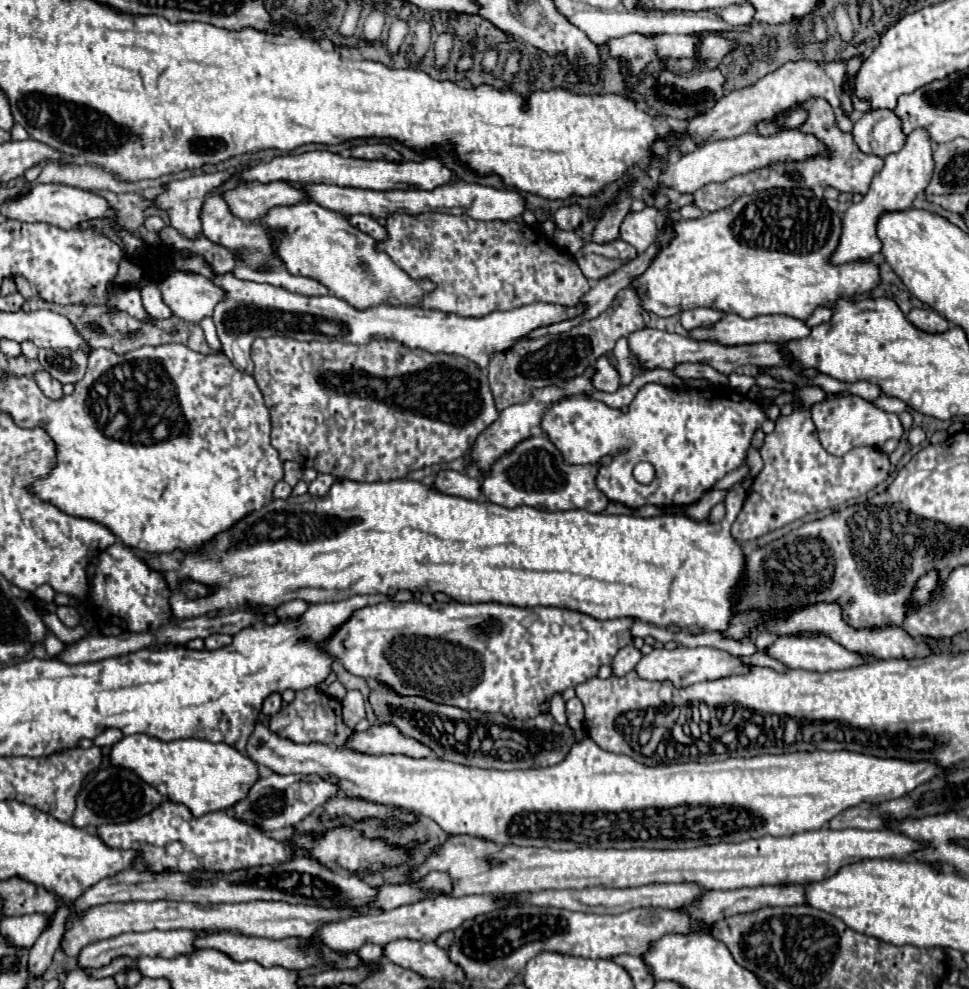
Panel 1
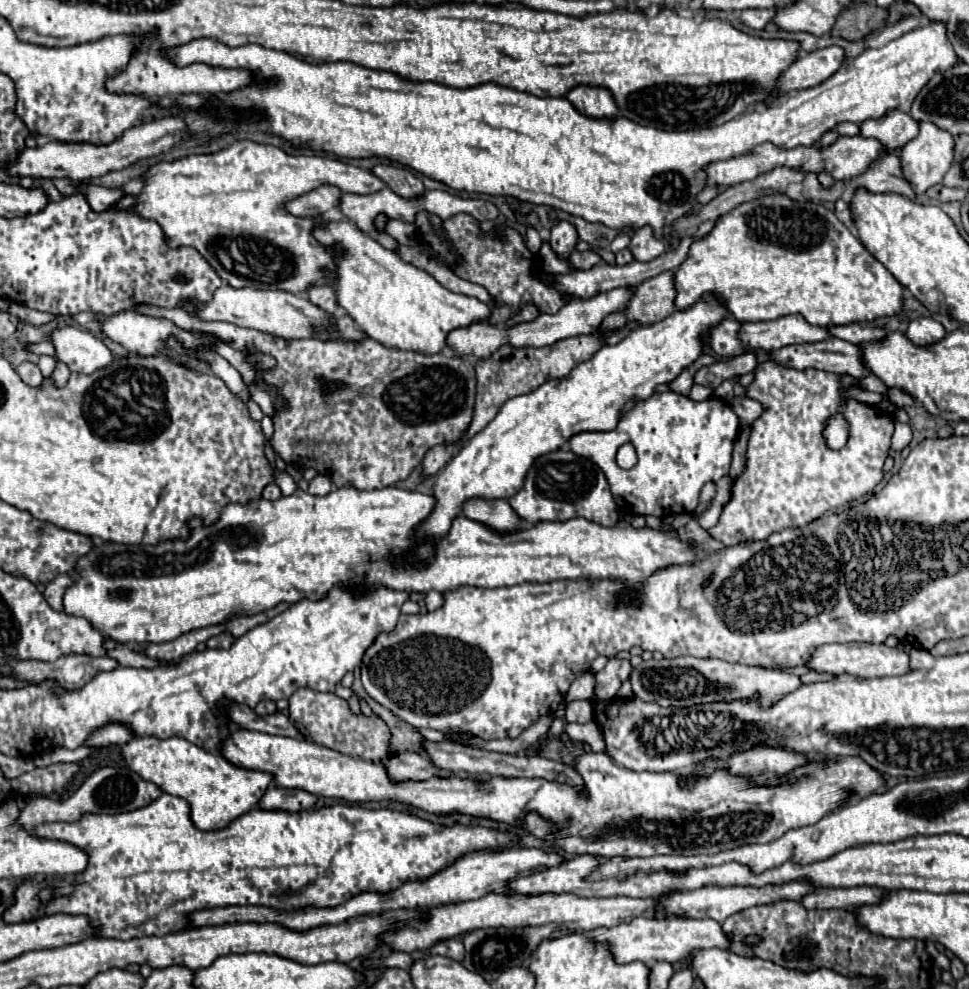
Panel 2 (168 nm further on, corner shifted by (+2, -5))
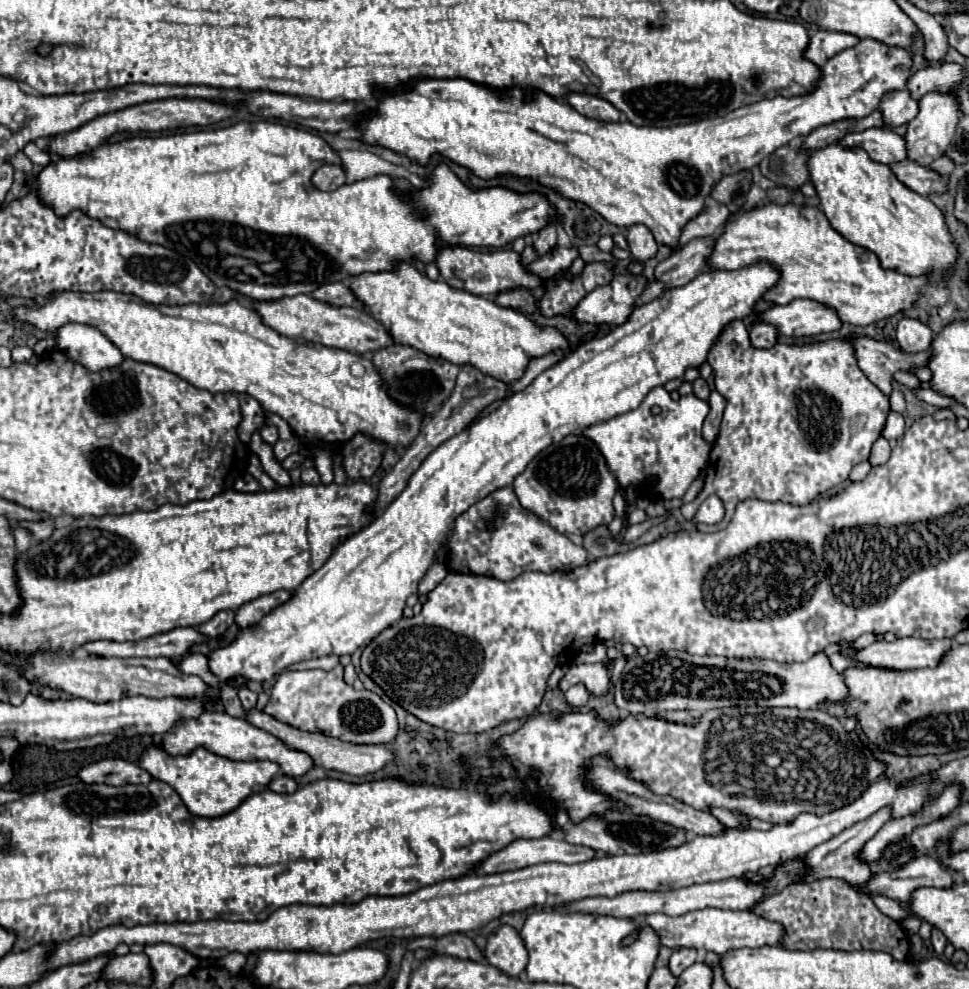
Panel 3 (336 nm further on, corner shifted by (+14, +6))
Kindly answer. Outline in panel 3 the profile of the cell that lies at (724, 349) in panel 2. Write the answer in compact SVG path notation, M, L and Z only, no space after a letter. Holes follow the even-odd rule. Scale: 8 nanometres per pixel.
M734 320L730 324L724 326L722 334L716 338L714 346L710 348L708 352L708 360L706 360L712 368L714 368L714 384L716 384L716 390L726 398L728 406L724 410L724 420L722 420L722 426L720 426L720 434L712 446L712 452L710 452L710 460L708 460L708 466L706 466L706 480L704 480L704 488L700 490L700 494L688 502L688 504L682 504L680 512L686 520L694 520L696 516L696 510L700 508L700 504L710 496L710 494L716 494L722 502L724 502L724 508L726 508L726 516L720 524L714 524L714 526L708 526L708 524L696 524L696 528L700 532L716 532L716 530L722 530L728 526L728 522L732 520L734 516L734 508L738 506L738 502L744 502L744 500L750 500L750 498L756 498L756 500L766 500L766 502L788 502L788 504L796 504L796 506L806 506L810 504L818 494L824 494L826 490L842 484L848 480L848 474L850 470L860 464L862 460L868 460L870 456L870 448L872 444L878 440L880 432L882 432L882 426L886 422L886 416L890 412L890 404L888 404L888 396L884 396L864 374L862 370L858 368L856 364L856 358L854 358L854 350L850 346L850 342L846 340L824 340L824 342L814 342L814 344L774 344L772 348L768 350L754 350L748 342L748 330L746 330L746 324L742 320Z

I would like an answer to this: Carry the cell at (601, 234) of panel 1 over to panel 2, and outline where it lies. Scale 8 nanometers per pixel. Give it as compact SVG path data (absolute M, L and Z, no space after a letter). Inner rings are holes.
M574 251L574 253L568 257L568 261L570 261L570 267L572 267L572 269L590 269L590 267L602 263L602 259L600 259L596 253L592 253L592 251L588 251L588 253Z

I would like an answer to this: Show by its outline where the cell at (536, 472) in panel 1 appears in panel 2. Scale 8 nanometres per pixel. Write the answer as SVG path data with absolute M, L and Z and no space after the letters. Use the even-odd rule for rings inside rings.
M558 449L536 459L526 475L524 487L508 501L512 509L532 525L540 521L568 521L574 517L584 517L604 527L614 527L620 515L602 469L598 469L598 465L590 459L574 455L570 449Z

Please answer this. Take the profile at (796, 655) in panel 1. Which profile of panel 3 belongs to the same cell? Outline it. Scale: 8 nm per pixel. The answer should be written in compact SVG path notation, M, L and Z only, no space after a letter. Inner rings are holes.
M900 638L896 642L876 640L868 648L856 650L852 642L838 642L840 654L862 664L884 666L896 670L914 670L936 666L938 658L950 648L950 640L922 640L922 638Z

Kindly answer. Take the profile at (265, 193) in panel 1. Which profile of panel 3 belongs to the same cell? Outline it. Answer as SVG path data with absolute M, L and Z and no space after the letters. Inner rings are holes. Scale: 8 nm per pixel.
M334 164L320 166L312 176L312 184L318 190L336 190L344 182L346 182L346 174L344 174L342 166L334 166Z

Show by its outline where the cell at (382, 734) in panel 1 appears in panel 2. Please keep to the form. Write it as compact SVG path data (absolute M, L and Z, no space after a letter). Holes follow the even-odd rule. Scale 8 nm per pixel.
M428 743L426 745L430 759L436 767L462 775L480 775L480 777L518 777L518 779L544 779L544 781L566 781L566 785L574 785L574 789L582 789L582 777L574 773L572 765L550 761L544 757L530 755L504 755L492 753L476 747L456 745L456 743Z

